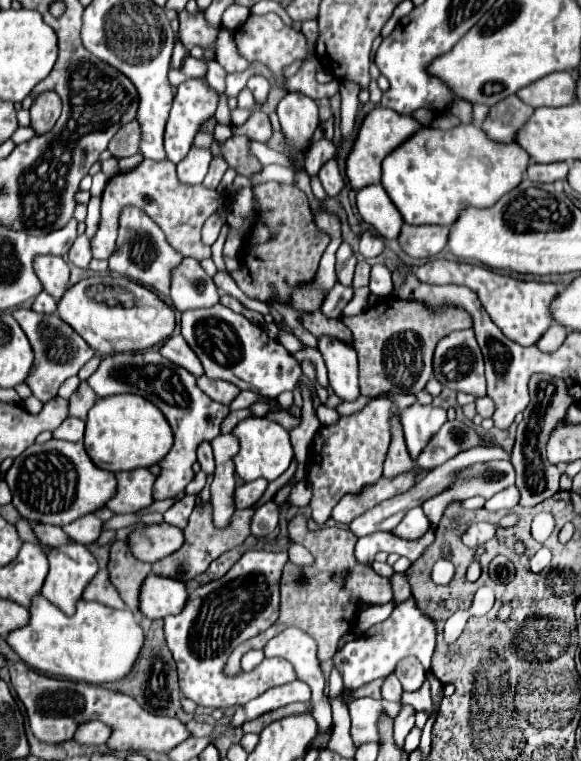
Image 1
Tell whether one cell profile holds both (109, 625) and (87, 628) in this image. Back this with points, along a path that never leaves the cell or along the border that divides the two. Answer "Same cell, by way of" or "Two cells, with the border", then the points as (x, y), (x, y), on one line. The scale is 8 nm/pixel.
Same cell, by way of (98, 633)

